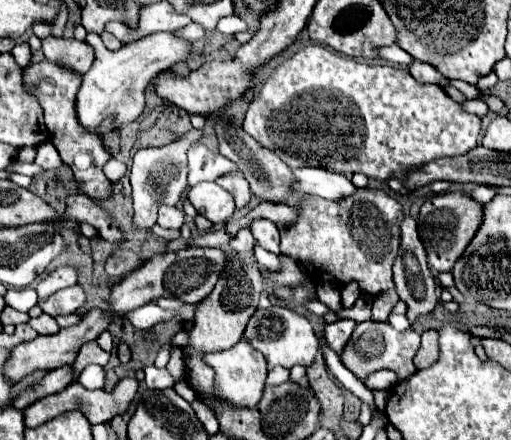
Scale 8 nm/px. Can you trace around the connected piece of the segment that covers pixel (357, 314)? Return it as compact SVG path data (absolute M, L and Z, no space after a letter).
M360 295L352 308L342 309L337 314L328 312L328 314L324 314L324 320L326 320L326 322L332 322L334 318L336 318L336 320L348 318L360 323L371 319L371 307L371 301L369 301L365 295Z

